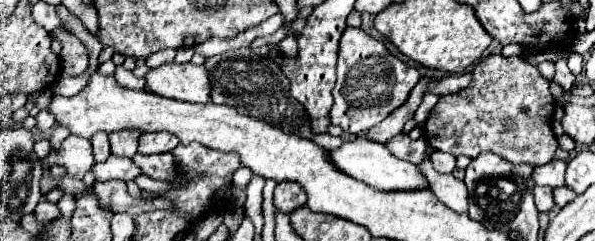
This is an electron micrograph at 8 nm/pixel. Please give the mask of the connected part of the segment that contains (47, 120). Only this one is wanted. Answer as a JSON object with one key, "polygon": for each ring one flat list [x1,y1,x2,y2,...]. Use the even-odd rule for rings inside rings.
{"polygon":[[44,108,44,110,40,110,40,116,36,118,38,120,38,124,36,124,36,128,38,130,42,130,42,132,46,132,46,130,50,130,52,126,54,126,54,122,56,122,56,118,54,118,54,114,48,110,48,108]]}

